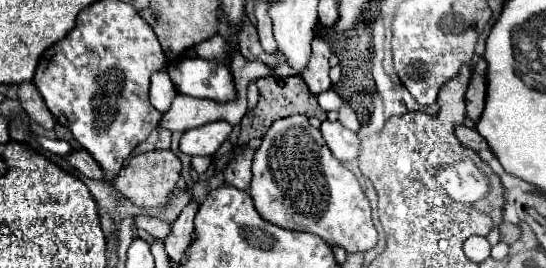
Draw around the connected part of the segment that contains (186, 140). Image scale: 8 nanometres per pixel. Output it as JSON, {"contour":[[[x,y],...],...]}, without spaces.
{"contour":[[[214,121],[204,127],[190,129],[180,139],[180,151],[186,155],[214,155],[214,151],[228,139],[232,125],[228,121]]]}

